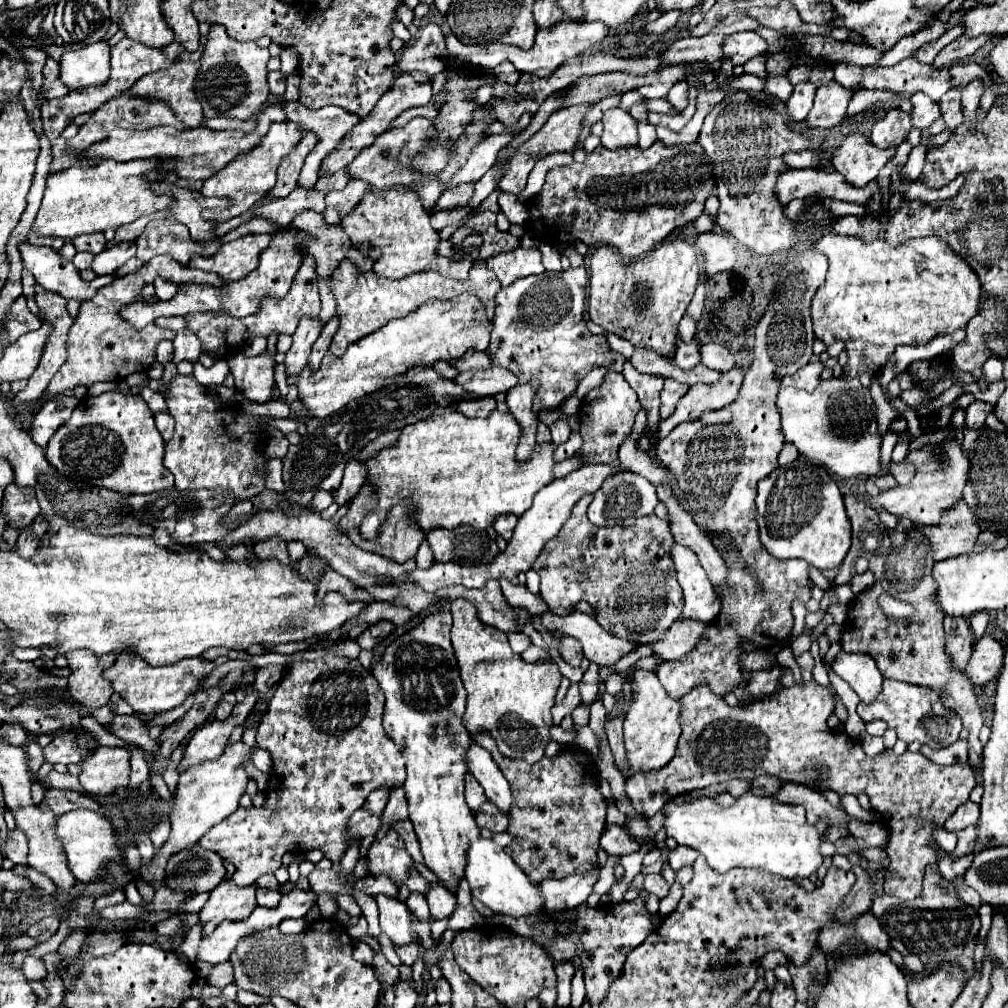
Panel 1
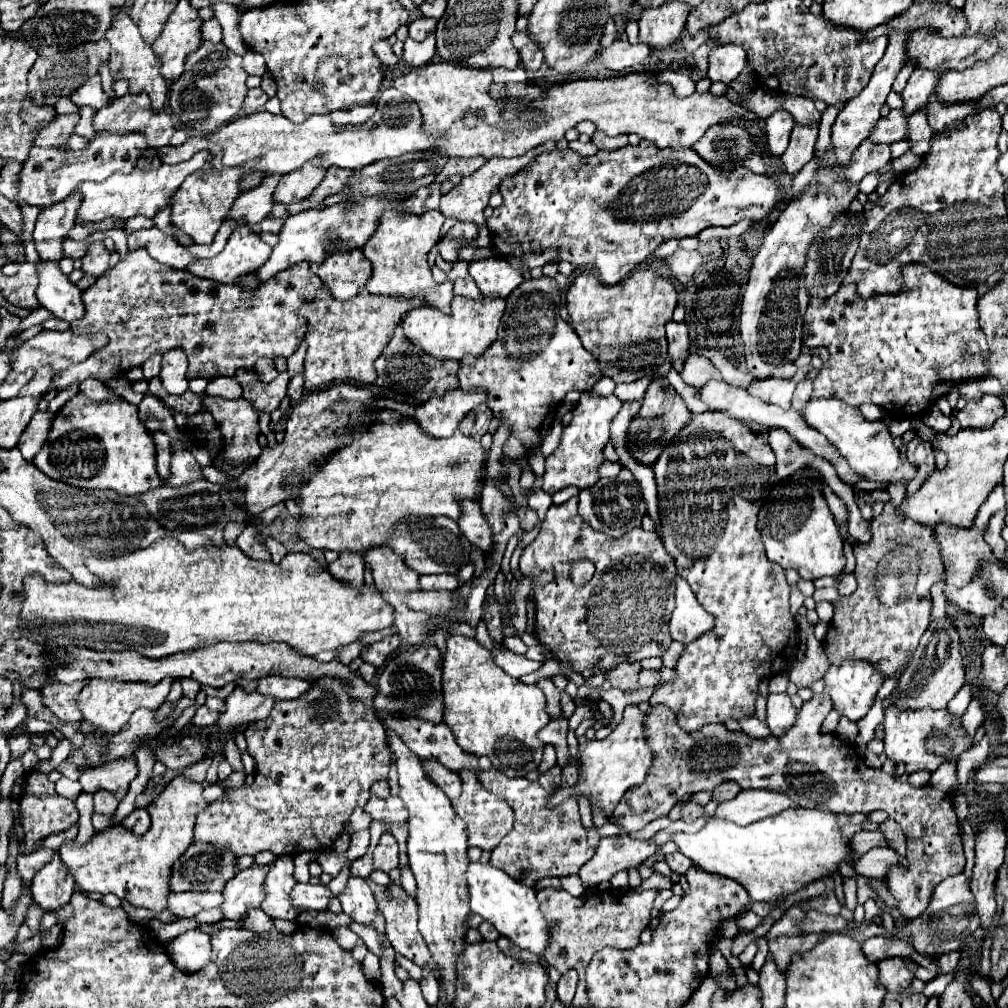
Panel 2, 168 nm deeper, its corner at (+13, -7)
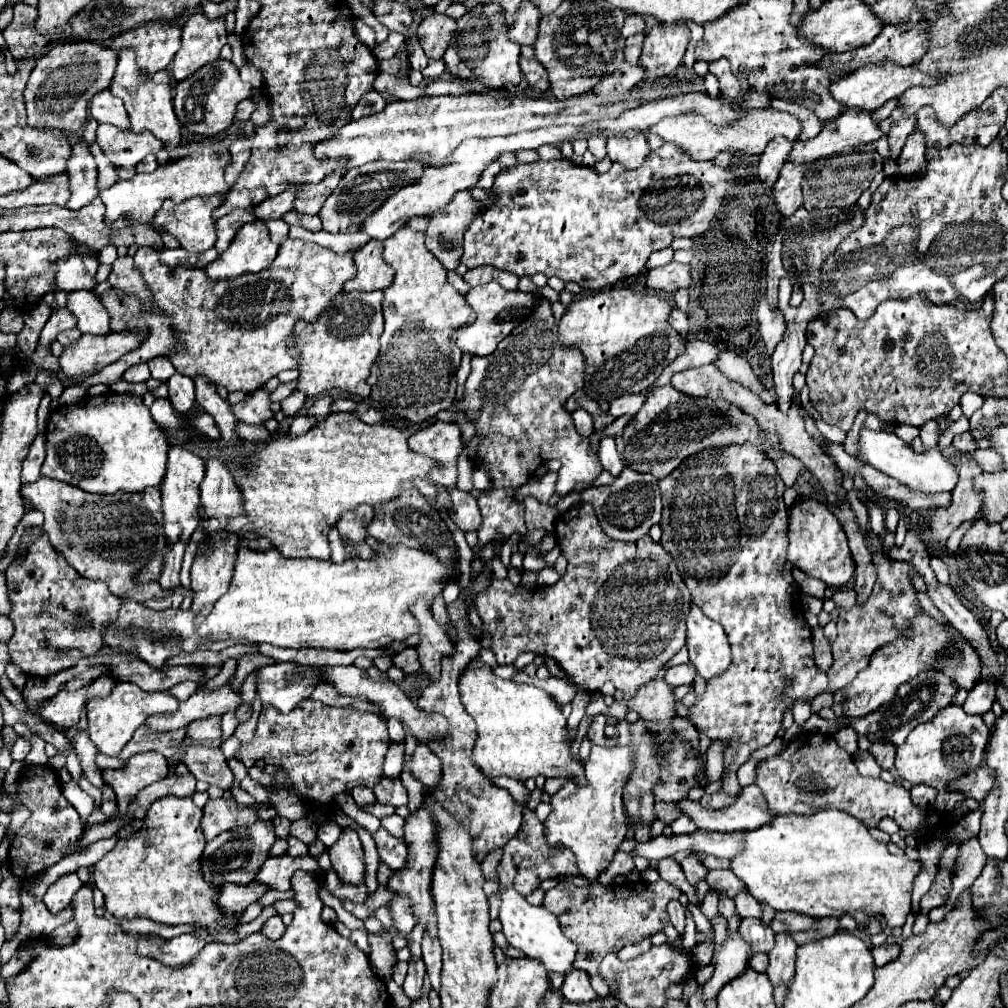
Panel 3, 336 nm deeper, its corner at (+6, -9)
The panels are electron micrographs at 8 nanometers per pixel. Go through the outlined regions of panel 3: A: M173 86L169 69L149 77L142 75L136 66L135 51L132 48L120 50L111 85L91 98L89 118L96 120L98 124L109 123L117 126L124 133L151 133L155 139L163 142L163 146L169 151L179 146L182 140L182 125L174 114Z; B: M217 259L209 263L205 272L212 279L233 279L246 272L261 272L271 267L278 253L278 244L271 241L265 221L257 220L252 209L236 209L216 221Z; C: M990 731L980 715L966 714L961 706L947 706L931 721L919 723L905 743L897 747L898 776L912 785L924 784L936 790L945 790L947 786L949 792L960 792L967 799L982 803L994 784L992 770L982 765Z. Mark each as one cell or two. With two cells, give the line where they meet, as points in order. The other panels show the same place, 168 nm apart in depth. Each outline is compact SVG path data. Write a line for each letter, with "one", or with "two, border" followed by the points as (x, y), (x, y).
A: two, border (107, 89), (121, 100), (128, 115), (131, 130)
B: two, border (256, 219), (245, 223), (234, 234), (227, 247), (219, 254)
C: two, border (981, 765), (960, 777), (952, 779), (947, 785)

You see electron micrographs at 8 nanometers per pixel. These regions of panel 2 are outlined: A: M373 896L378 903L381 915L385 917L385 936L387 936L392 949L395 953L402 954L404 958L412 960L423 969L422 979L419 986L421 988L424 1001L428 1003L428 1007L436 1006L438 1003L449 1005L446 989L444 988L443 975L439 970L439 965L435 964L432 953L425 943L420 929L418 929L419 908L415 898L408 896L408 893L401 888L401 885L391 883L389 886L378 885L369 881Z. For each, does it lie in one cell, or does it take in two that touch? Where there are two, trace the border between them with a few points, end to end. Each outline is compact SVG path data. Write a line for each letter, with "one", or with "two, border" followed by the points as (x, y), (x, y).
A: two, border (423, 969), (426, 967), (436, 979), (439, 1002)

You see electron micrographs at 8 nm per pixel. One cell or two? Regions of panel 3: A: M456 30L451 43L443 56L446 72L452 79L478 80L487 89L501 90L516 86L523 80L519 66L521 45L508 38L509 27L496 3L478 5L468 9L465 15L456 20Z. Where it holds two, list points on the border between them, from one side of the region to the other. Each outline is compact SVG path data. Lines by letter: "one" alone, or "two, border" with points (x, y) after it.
A: one

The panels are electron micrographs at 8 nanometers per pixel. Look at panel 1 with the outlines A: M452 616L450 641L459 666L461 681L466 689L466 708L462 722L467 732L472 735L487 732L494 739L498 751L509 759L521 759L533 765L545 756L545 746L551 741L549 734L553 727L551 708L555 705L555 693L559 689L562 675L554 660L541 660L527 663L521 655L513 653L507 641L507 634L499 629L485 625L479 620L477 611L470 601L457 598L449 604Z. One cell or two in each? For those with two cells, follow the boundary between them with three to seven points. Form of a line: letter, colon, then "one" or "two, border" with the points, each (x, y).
A: one

